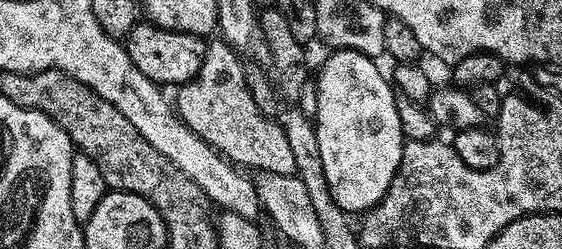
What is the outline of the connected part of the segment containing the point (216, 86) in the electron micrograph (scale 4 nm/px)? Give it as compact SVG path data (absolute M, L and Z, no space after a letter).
M225 40L211 41L206 48L206 55L204 56L204 64L200 64L200 72L190 82L184 82L177 87L176 94L178 94L178 102L176 98L176 109L178 117L181 118L182 123L187 126L192 132L196 132L196 136L200 136L207 142L213 150L217 150L223 158L237 164L239 167L247 168L251 166L252 169L258 170L262 174L294 174L296 171L296 160L292 157L292 148L288 148L288 136L284 136L281 126L273 118L266 118L260 112L260 108L256 108L256 100L252 100L252 92L248 92L248 84L244 80L244 62L241 57L232 49Z

